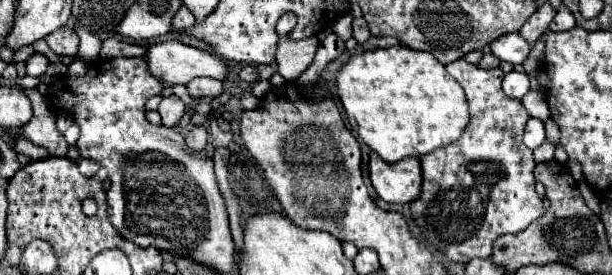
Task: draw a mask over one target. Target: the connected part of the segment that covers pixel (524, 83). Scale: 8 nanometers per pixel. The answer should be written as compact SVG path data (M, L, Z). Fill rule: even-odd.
M510 71L508 75L504 75L502 81L502 89L508 97L512 99L522 99L528 91L530 91L530 79L526 73L520 71Z

